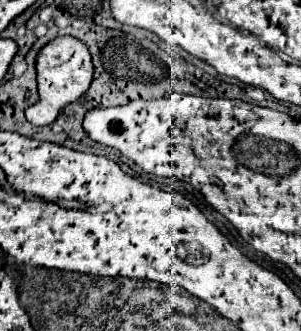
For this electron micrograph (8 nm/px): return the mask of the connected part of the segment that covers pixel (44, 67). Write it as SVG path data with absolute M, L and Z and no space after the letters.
M58 36L50 40L36 58L36 80L38 80L40 102L26 110L26 120L32 122L34 126L52 124L60 108L78 100L90 88L92 76L94 76L92 56L88 52L88 46L82 40L74 36Z

